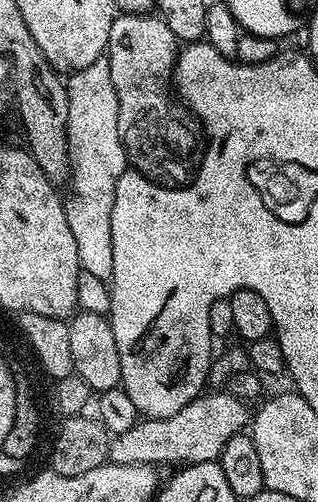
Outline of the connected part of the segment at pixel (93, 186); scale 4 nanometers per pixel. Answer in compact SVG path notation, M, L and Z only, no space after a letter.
M101 57L95 64L80 71L81 86L77 82L69 82L69 165L71 167L71 187L77 195L66 205L67 220L71 228L71 236L75 236L75 248L79 252L82 271L104 280L113 276L113 245L111 244L111 212L115 204L115 188L119 184L119 176L127 169L125 145L119 133L119 100L115 92L115 84L111 84L111 68L108 57Z

